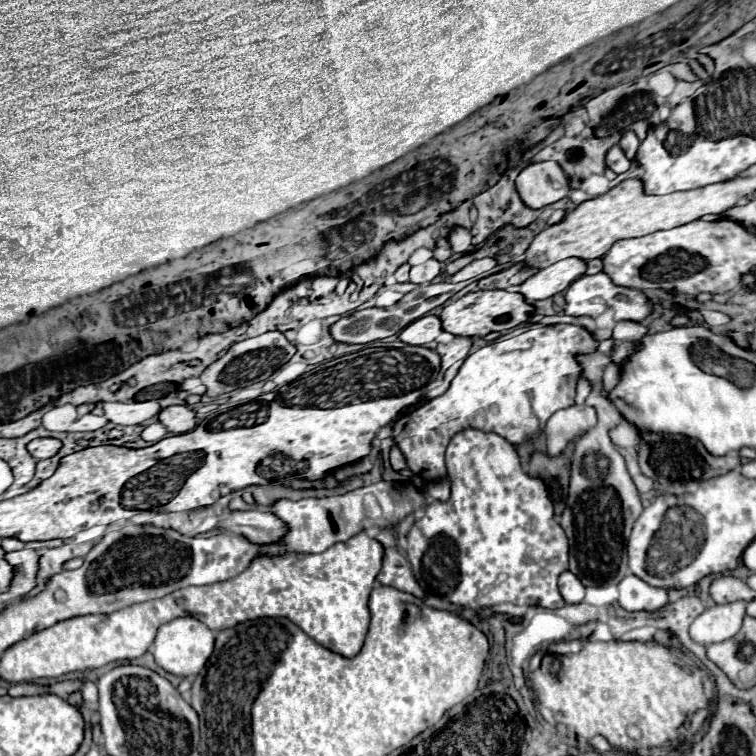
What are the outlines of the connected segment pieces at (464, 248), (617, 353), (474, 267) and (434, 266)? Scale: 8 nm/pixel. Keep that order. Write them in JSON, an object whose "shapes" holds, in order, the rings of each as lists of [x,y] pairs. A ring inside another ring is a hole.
{"shapes":[[[[455,226],[451,232],[449,232],[449,244],[451,244],[451,250],[457,252],[457,254],[465,254],[465,252],[471,252],[473,246],[471,246],[471,232],[467,228],[461,228],[461,226]]],[[[621,342],[621,344],[613,350],[611,360],[613,360],[617,366],[621,366],[623,360],[627,358],[627,354],[629,354],[631,350],[637,350],[637,342]]],[[[481,258],[481,260],[473,260],[471,264],[467,264],[465,268],[461,268],[457,274],[449,276],[451,282],[461,282],[461,280],[473,280],[475,276],[489,272],[491,268],[495,268],[497,262],[493,258]]],[[[431,258],[425,264],[419,264],[419,266],[411,268],[409,282],[413,282],[413,284],[429,284],[437,274],[441,274],[441,268],[443,268],[441,262]]]]}

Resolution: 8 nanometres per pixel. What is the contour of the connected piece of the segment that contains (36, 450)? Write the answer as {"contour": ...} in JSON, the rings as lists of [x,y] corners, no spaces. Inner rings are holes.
{"contour":[[[35,438],[35,440],[31,440],[29,444],[27,444],[27,452],[33,456],[33,458],[37,458],[37,460],[41,460],[41,458],[51,458],[53,454],[57,454],[59,452],[59,448],[61,448],[61,440],[57,440],[57,438]]]}

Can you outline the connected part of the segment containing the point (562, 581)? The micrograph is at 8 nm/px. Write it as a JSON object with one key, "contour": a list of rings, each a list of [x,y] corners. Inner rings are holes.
{"contour":[[[565,570],[559,576],[559,592],[567,604],[579,604],[585,596],[585,586],[579,582],[579,578],[575,574]]]}

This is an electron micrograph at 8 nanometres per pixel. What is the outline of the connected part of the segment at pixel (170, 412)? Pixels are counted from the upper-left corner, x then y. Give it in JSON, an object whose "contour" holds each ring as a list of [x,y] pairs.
{"contour":[[[167,406],[159,412],[159,422],[171,434],[185,434],[195,428],[195,412],[189,406]]]}

